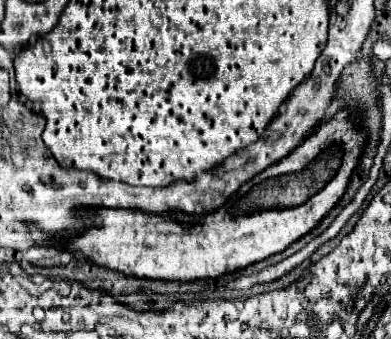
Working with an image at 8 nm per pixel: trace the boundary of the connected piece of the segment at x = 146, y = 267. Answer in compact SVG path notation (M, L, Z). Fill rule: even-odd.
M338 111L290 155L244 183L232 195L234 203L224 203L220 209L202 215L182 211L152 215L142 209L84 207L76 213L84 229L56 239L64 249L84 255L94 265L132 277L176 281L220 277L280 253L308 233L344 195L362 145L364 133L354 129L348 111Z

